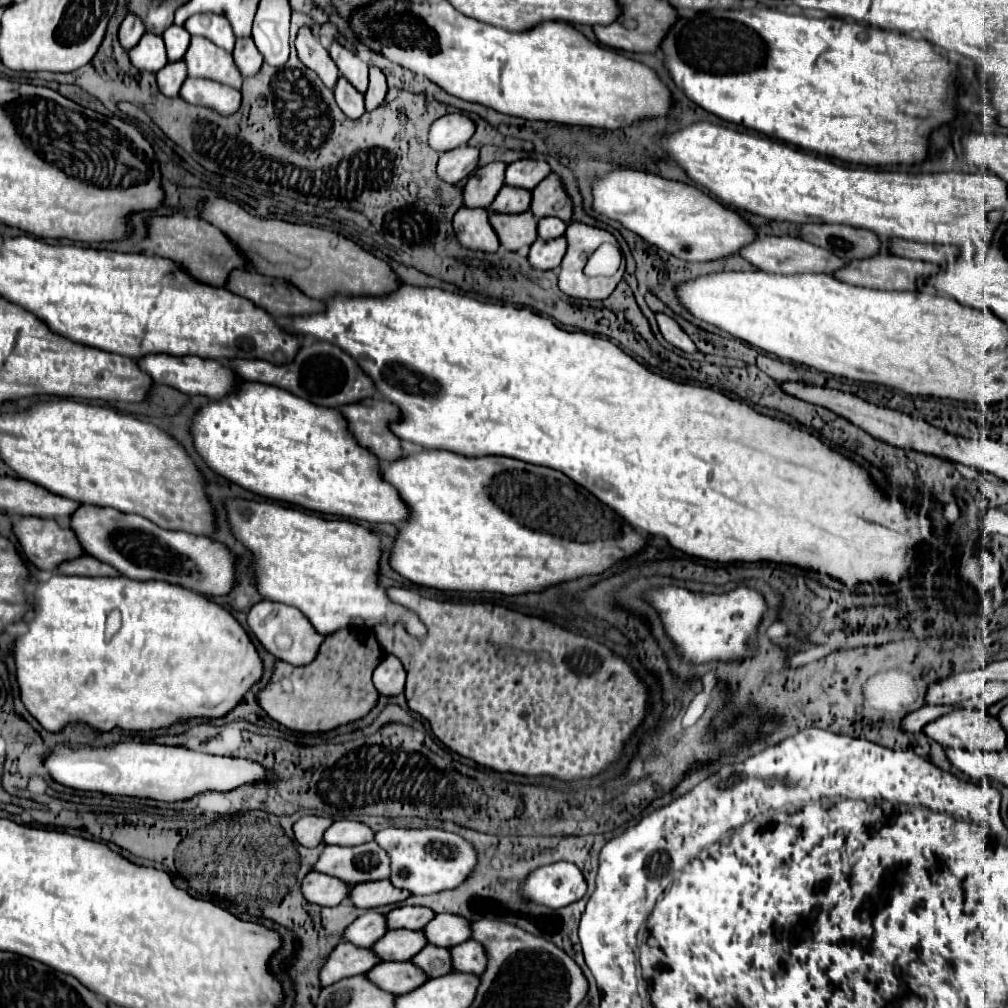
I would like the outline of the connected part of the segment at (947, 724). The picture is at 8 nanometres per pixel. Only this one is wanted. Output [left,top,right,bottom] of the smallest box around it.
[924,709,1006,751]

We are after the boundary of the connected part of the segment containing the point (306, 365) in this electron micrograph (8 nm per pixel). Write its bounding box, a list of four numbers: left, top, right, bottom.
[228,341,378,409]

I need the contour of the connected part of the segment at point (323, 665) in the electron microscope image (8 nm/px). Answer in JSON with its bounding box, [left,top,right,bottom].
[260,629,384,733]

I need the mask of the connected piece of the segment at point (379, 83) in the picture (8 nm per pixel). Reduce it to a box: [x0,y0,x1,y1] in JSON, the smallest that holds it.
[366,65,388,111]

